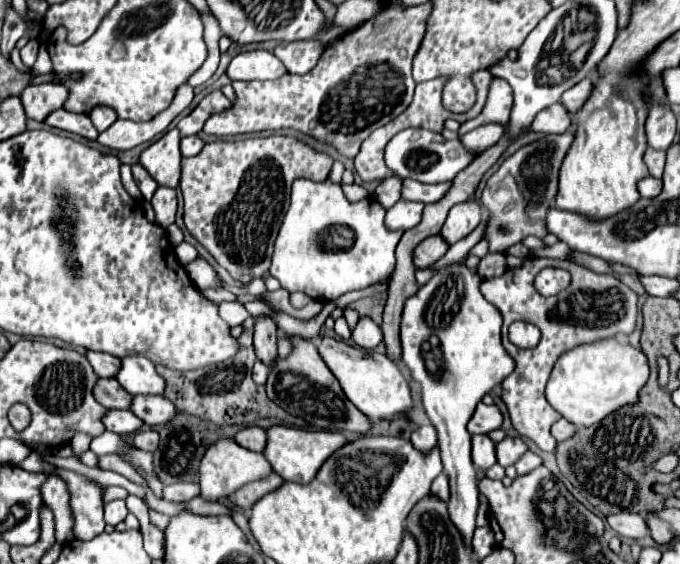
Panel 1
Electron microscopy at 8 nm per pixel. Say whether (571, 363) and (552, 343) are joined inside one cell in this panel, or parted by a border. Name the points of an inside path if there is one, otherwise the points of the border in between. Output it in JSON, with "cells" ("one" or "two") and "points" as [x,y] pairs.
{"cells":"two","points":[[563,417],[557,410],[552,408],[545,395],[546,386],[556,362],[567,351],[573,350],[576,346],[595,344],[611,337],[618,337]]}

